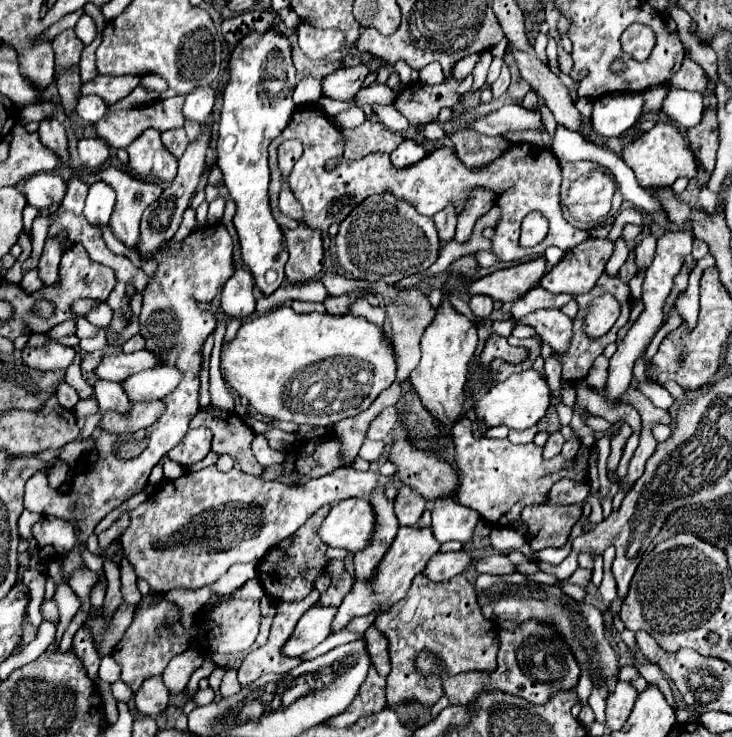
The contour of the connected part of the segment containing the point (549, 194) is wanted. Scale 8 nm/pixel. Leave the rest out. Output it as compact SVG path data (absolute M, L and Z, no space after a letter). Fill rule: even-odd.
M313 104L309 106L299 106L289 122L289 126L271 142L269 146L269 168L271 168L271 186L269 186L269 196L271 196L271 210L279 226L283 228L295 228L297 222L293 218L285 216L277 208L277 192L281 190L281 172L277 170L277 144L297 138L303 142L303 156L297 160L289 184L293 188L295 198L303 204L303 214L305 222L311 228L317 230L327 230L335 222L343 222L345 216L361 204L367 196L381 194L381 192L393 192L393 196L409 202L411 206L417 208L419 214L425 214L433 218L437 212L445 210L447 206L455 208L455 214L459 216L465 210L465 202L469 200L471 192L475 188L491 190L495 194L495 202L501 208L499 222L495 226L495 234L491 238L491 252L497 256L499 262L517 262L517 260L531 260L535 256L541 256L549 246L559 246L561 250L571 250L583 240L589 238L587 232L577 230L569 222L565 222L559 206L559 188L561 188L561 166L555 154L549 148L535 146L535 144L513 144L505 154L501 154L497 160L487 164L485 168L467 168L453 152L451 148L439 148L437 152L429 154L421 162L395 170L387 154L369 154L363 160L345 160L343 158L343 146L345 138L335 130L335 126L329 122L329 118ZM335 158L337 164L333 170L327 170L325 164L327 160ZM531 210L539 210L545 214L549 220L549 234L547 238L533 246L533 248L523 248L519 244L519 232L521 232L521 222L525 214Z

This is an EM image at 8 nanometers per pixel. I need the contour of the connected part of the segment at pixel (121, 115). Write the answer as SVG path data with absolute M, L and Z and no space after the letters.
M173 96L173 98L165 98L165 100L157 100L151 106L135 106L135 108L125 108L125 110L107 110L107 114L93 124L95 134L99 138L103 138L109 146L113 148L127 148L143 130L147 128L155 128L159 132L171 130L171 128L181 128L185 122L185 116L181 116L181 108L183 108L185 96Z

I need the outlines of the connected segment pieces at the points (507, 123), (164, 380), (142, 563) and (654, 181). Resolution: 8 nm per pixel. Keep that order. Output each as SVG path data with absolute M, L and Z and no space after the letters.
M507 104L483 118L471 120L467 128L473 128L485 136L501 136L511 130L527 130L537 128L541 124L539 112L529 112L519 104Z
M157 366L145 372L137 372L129 376L121 386L131 402L145 402L145 400L159 400L167 396L181 380L181 372L177 368Z
M215 466L203 468L199 472L185 472L177 480L161 482L153 500L139 504L131 512L131 524L121 536L123 556L129 558L139 578L147 580L155 592L169 592L173 588L201 588L205 584L215 582L219 576L227 572L227 568L235 562L251 562L253 558L265 556L265 552L277 546L281 540L297 532L307 518L311 518L323 504L335 504L347 498L369 498L375 486L385 486L391 478L383 478L379 472L367 470L359 472L351 466L341 466L337 472L329 476L321 476L317 480L309 480L303 486L289 488L277 480L265 480L259 476L249 476L239 468L223 474Z
M657 122L649 132L643 132L633 142L629 142L623 150L625 164L635 172L639 186L643 188L665 188L673 186L677 178L695 178L699 164L689 144L681 136L681 132L669 122Z

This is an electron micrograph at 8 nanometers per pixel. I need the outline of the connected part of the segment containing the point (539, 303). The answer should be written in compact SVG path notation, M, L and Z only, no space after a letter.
M535 286L533 290L529 290L523 298L519 298L513 304L513 318L521 318L539 308L561 308L569 300L571 300L569 294L553 294L541 286Z

